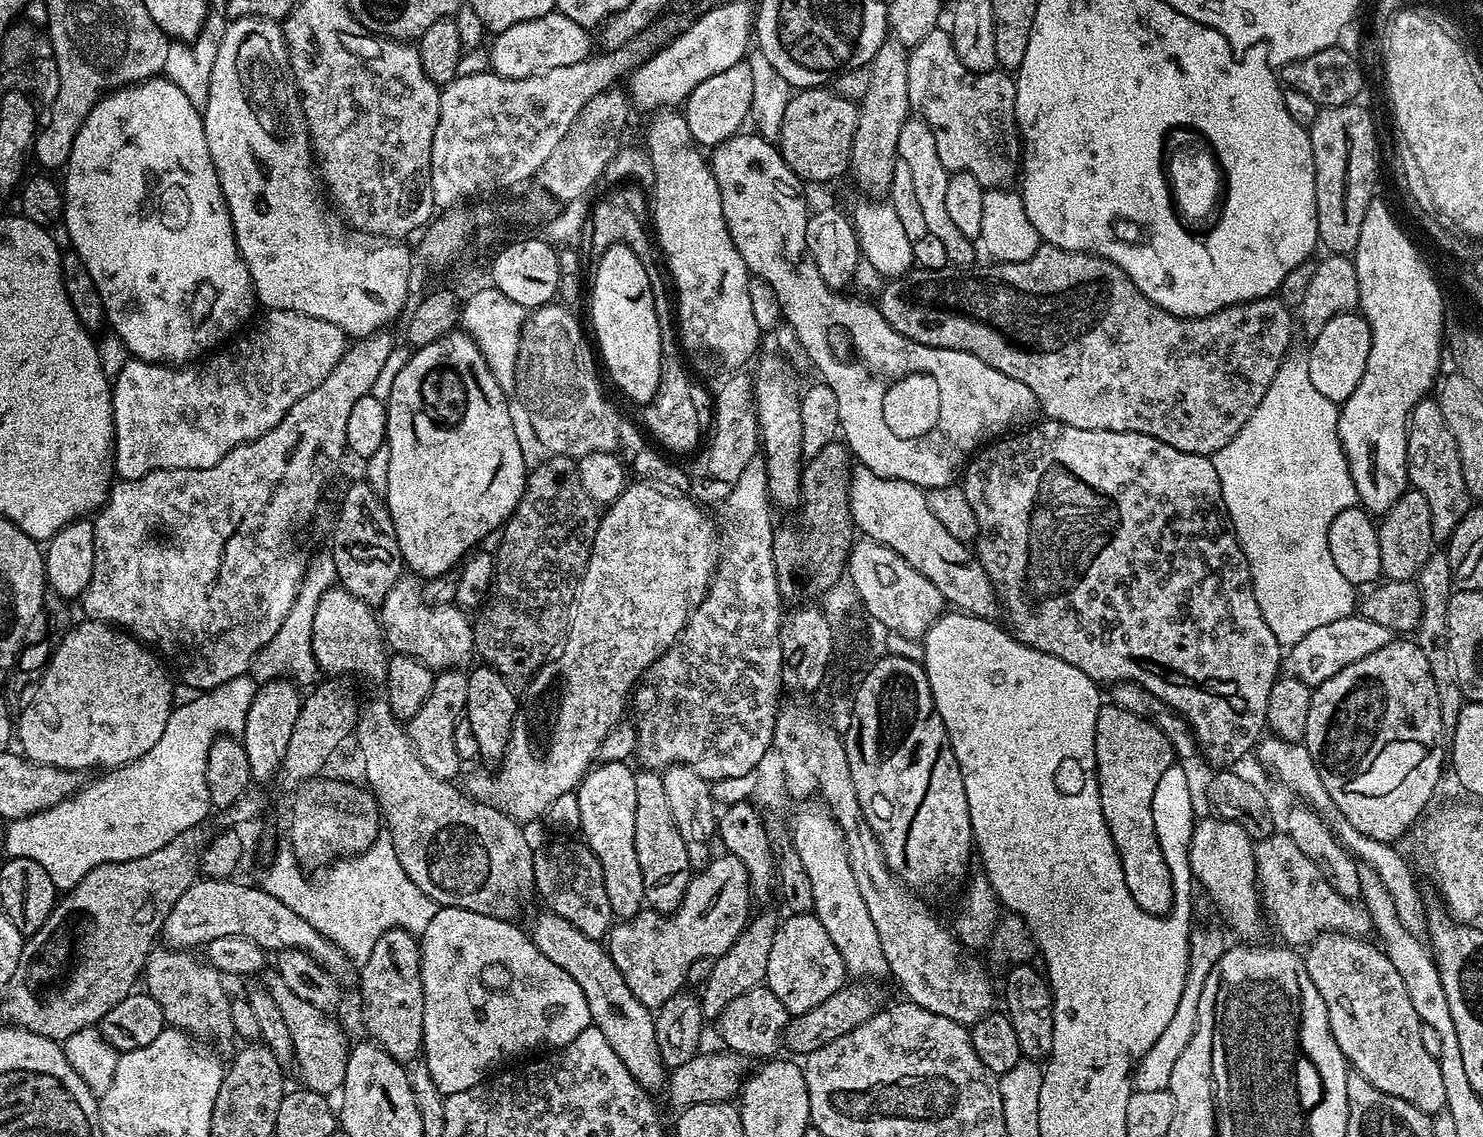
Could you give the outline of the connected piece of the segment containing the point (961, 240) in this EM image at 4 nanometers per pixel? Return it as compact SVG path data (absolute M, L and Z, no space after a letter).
M909 118L905 120L902 131L898 134L898 150L897 157L906 162L906 166L910 166L910 174L914 177L914 191L918 197L918 203L922 209L922 215L926 222L926 230L930 234L934 234L934 238L939 238L943 248L946 250L946 258L949 265L952 266L968 266L973 263L972 260L976 256L973 241L966 238L966 234L962 234L962 230L958 230L958 226L954 226L954 222L950 222L950 213L946 210L946 182L950 173L942 166L942 158L938 158L938 146L934 143L934 134L930 130L930 126L925 120L919 118Z

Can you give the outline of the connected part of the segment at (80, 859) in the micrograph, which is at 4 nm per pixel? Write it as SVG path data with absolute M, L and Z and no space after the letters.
M247 674L239 676L238 678L232 678L228 682L224 682L221 686L209 688L201 691L193 700L188 700L185 704L177 703L172 709L170 718L166 722L166 730L162 730L162 738L158 738L158 742L154 742L154 746L136 759L132 763L124 764L120 768L109 769L106 773L103 773L98 780L92 784L87 784L81 787L78 791L74 792L71 796L64 799L60 803L56 803L53 807L48 808L45 811L36 812L34 815L24 816L21 819L9 821L7 823L8 830L6 832L6 838L4 840L4 848L6 850L6 856L11 859L15 858L30 858L36 860L36 862L42 864L50 878L52 878L53 884L59 891L72 891L78 884L80 884L83 877L92 868L97 868L100 865L110 864L116 861L133 861L134 858L142 858L148 854L152 854L155 850L162 850L162 846L166 846L170 843L179 832L185 832L186 829L194 827L196 824L204 824L207 821L208 812L212 808L210 802L210 790L208 789L208 783L206 782L206 758L210 754L210 746L220 736L235 736L239 737L244 731L246 726L246 714L250 710L250 702L254 702L254 694L256 693L258 685Z

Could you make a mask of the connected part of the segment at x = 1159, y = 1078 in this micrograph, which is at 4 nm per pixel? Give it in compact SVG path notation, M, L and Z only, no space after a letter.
M1200 923L1195 925L1188 941L1188 968L1186 984L1182 994L1178 996L1178 1007L1174 1010L1174 1017L1162 1032L1154 1046L1147 1051L1133 1073L1133 1089L1137 1092L1158 1092L1167 1090L1170 1076L1173 1074L1174 1065L1178 1062L1183 1050L1189 1045L1196 1029L1198 1002L1201 1001L1202 990L1209 978L1210 971L1217 965L1219 958L1226 951L1223 934L1214 926Z

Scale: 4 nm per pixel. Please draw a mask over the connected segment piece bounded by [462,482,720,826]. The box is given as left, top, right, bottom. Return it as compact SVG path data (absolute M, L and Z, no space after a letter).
M633 482L625 487L624 492L617 500L607 505L606 511L601 515L600 525L594 534L594 546L588 559L588 565L584 571L584 577L580 583L580 590L576 593L574 611L570 617L568 631L562 641L562 650L557 651L549 659L548 663L537 670L536 675L527 681L528 693L522 696L522 706L517 707L516 717L512 723L512 733L508 739L508 749L504 751L498 767L500 772L491 776L488 772L476 772L465 784L462 784L463 791L480 804L488 804L494 810L506 814L511 820L528 826L531 820L543 817L556 798L567 792L575 792L580 787L584 775L593 767L594 761L600 755L602 738L610 734L615 724L625 719L624 707L629 707L630 693L637 687L638 681L644 673L652 667L652 664L680 638L680 633L688 625L692 612L704 600L708 587L712 584L712 575L716 573L716 565L720 562L718 545L718 528L708 521L708 516L692 500L687 500L684 494L673 494L660 486L653 486L648 482Z

